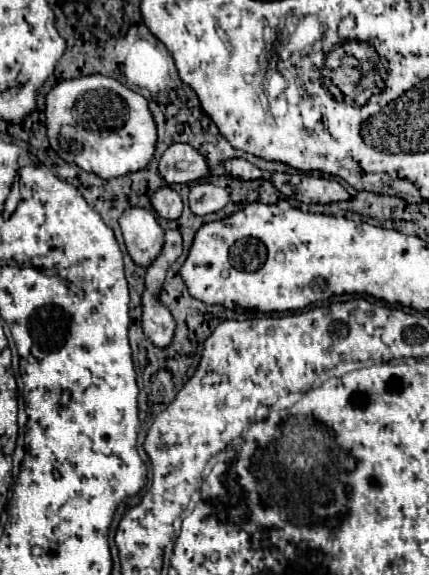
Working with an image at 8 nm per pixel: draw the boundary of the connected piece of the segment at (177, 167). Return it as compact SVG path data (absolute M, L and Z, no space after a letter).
M175 142L165 150L159 162L159 172L167 184L197 182L211 176L205 156L201 156L193 146L187 146L183 142Z

